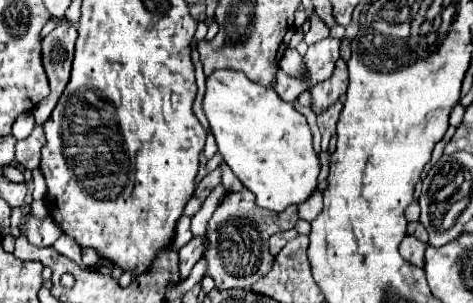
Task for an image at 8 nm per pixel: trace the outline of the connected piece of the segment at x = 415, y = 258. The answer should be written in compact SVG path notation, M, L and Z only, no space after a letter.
M405 235L405 239L401 241L401 247L399 249L401 249L403 259L407 259L413 265L423 267L423 251L425 251L425 245L421 241L417 241L415 235Z

